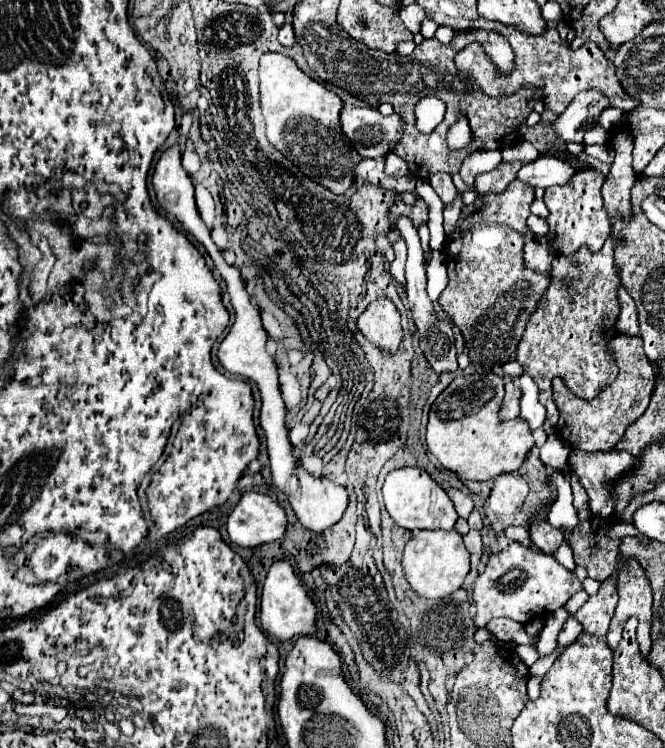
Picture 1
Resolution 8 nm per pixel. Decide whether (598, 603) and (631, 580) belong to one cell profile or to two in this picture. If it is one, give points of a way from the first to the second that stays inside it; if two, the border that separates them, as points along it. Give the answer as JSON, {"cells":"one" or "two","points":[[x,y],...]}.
{"cells":"two","points":[[605,637],[610,626],[611,618],[613,617],[613,614],[615,613],[618,604],[617,582],[619,576],[623,573],[624,570]]}

